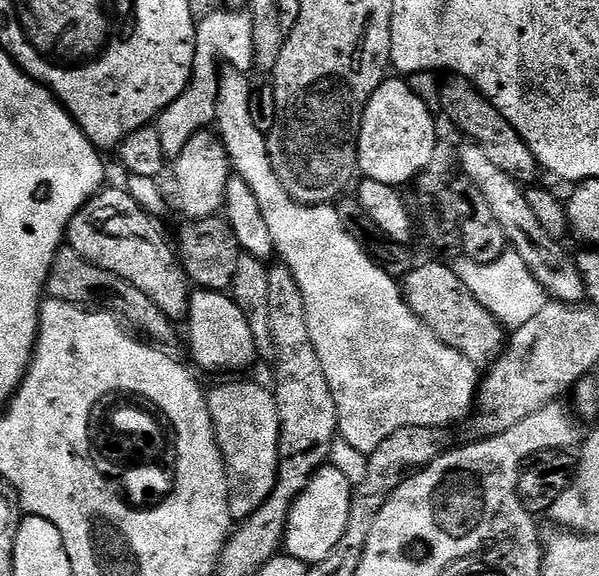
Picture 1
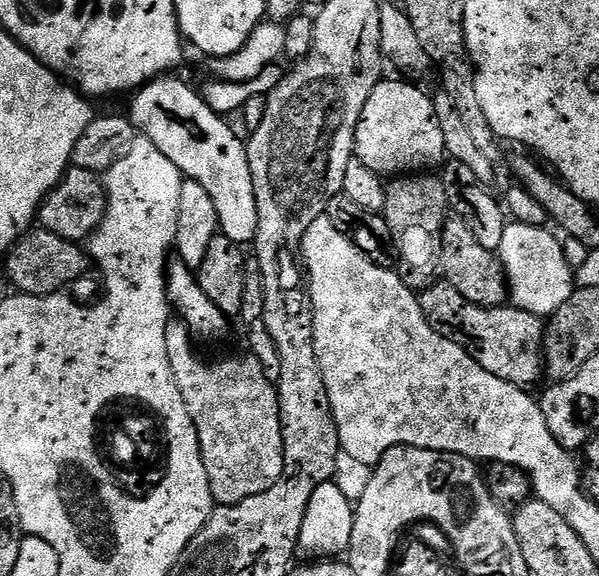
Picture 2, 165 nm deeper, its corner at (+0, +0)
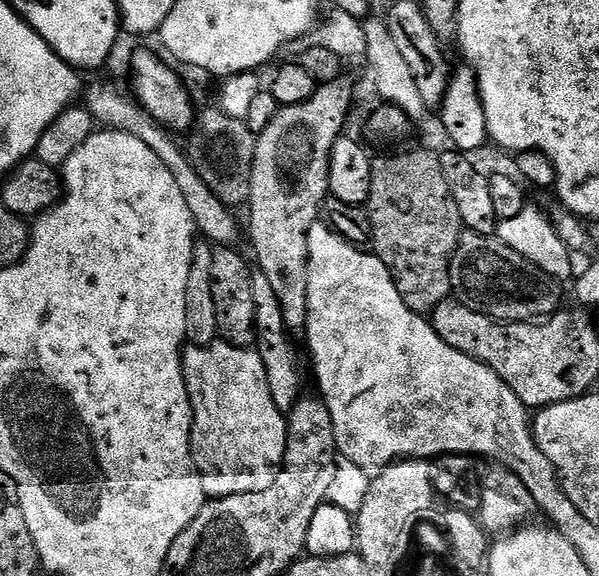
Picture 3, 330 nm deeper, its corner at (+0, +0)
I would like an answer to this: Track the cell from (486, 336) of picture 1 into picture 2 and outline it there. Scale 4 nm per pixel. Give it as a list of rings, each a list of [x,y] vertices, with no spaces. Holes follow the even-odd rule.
[[[439,283],[430,285],[418,296],[422,314],[432,329],[471,350],[478,366],[482,366],[482,370],[490,370],[494,378],[502,378],[525,390],[531,389],[531,384],[538,383],[540,376],[542,380],[546,372],[546,324],[541,317],[515,306],[483,308],[462,298],[454,286]]]

